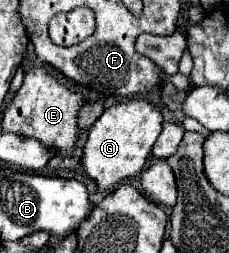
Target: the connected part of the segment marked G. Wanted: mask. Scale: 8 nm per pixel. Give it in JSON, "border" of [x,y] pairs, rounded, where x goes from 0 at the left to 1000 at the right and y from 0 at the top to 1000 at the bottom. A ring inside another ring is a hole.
{"border":[[[638,387],[524,395],[410,482],[358,601],[358,664],[419,719],[437,759],[498,743],[515,719],[611,688],[655,617],[681,545],[707,522],[707,443]]]}

